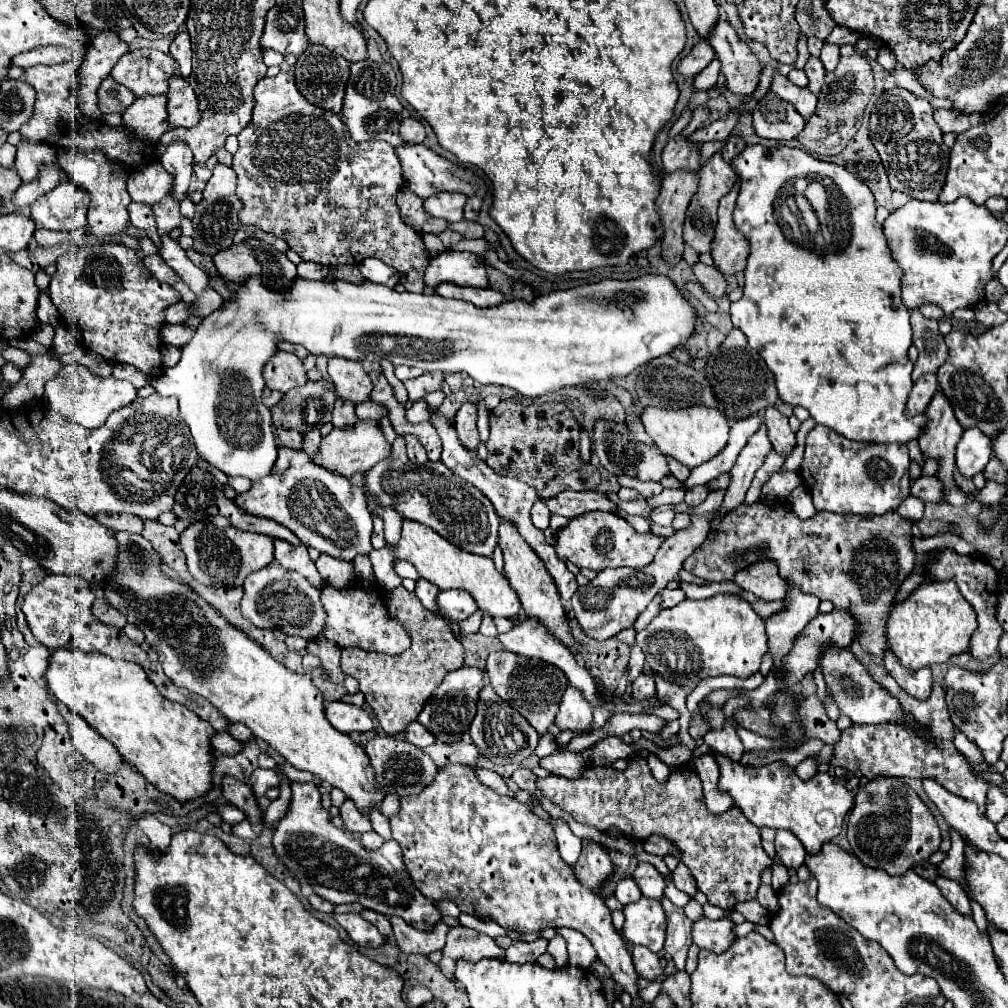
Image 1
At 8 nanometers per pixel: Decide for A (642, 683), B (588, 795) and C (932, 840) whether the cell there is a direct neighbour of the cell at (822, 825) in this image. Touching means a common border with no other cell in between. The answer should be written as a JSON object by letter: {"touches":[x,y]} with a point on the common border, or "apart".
{"A":"apart","B":{"touches":[746,817]},"C":{"touches":[853,802]}}

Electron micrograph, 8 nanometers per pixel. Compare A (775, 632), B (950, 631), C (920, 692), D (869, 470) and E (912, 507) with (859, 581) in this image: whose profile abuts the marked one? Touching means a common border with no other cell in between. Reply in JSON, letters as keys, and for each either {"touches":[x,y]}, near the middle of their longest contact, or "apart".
{"A":{"touches":[803,591]},"B":{"touches":[885,627]},"C":{"touches":[883,654]},"D":{"touches":[855,513]},"E":{"touches":[905,517]}}

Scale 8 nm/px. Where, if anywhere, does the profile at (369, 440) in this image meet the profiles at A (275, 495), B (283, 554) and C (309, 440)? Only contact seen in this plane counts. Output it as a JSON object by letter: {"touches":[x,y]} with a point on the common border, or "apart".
{"A":{"touches":[330,471]},"B":"apart","C":{"touches":[316,446]}}

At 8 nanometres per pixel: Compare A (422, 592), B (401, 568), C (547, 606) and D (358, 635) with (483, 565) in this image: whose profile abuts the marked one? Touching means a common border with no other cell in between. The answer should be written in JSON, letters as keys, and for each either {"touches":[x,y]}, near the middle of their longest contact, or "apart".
{"A":{"touches":[430,583]},"B":{"touches":[410,563]},"C":{"touches":[513,589]},"D":{"touches":[381,586]}}

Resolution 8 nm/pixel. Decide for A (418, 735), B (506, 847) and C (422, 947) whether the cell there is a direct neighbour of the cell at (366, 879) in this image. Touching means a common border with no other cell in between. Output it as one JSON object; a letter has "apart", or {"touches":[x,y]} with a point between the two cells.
{"A":"apart","B":{"touches":[410,877]},"C":{"touches":[415,927]}}

